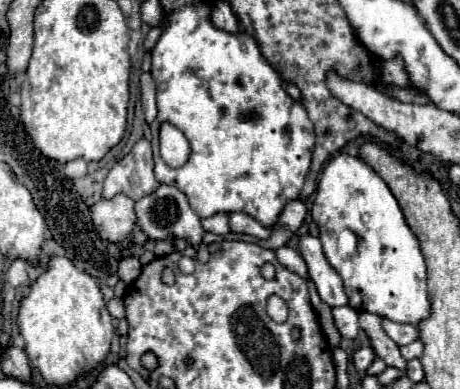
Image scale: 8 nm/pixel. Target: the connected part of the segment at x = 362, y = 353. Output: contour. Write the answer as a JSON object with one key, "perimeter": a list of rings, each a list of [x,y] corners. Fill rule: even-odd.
{"perimeter":[[[359,346],[353,354],[351,354],[351,360],[353,360],[353,364],[355,364],[355,368],[357,370],[367,370],[369,368],[369,364],[373,362],[373,356],[375,356],[375,352],[373,352],[373,348],[371,346]]]}

